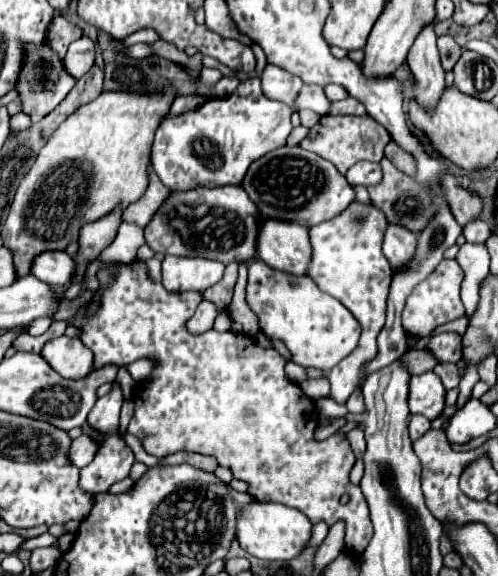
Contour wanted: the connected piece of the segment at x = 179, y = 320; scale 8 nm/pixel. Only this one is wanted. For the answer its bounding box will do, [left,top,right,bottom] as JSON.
[68,259,374,557]

